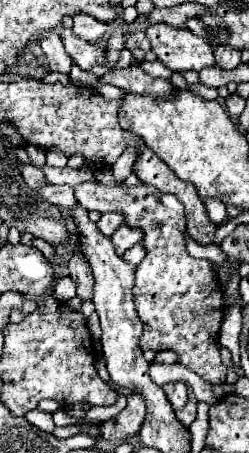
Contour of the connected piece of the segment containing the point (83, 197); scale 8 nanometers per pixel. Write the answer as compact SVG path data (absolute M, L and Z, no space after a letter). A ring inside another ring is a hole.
M80 184L74 188L76 200L86 210L120 212L126 226L142 230L140 244L146 256L136 266L134 306L144 324L140 338L142 350L174 350L178 364L196 372L210 384L224 384L226 366L220 356L218 334L224 320L224 296L214 266L208 260L196 260L186 252L184 206L172 194L160 194L154 186L104 186Z

